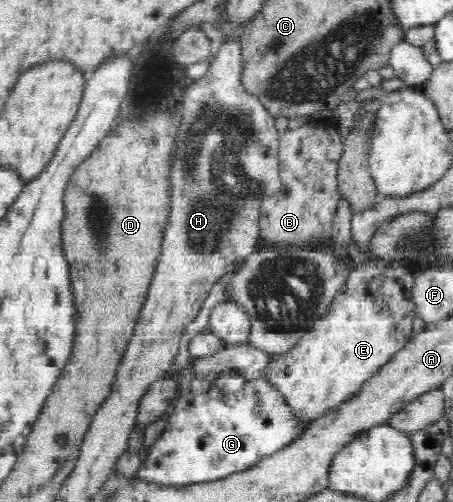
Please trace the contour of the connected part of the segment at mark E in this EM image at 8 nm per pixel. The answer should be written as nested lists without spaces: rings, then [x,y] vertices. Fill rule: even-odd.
[[[383,259],[362,262],[360,266],[354,266],[354,270],[349,273],[347,283],[339,290],[339,295],[335,297],[331,308],[328,312],[315,322],[311,330],[304,334],[302,339],[292,347],[289,351],[281,354],[272,354],[268,367],[264,369],[264,378],[269,381],[275,389],[280,391],[281,396],[286,401],[289,408],[293,411],[293,416],[301,421],[301,424],[308,425],[312,420],[318,420],[351,399],[356,392],[362,389],[362,386],[380,371],[380,367],[389,361],[400,349],[404,349],[404,345],[408,343],[408,339],[412,337],[412,323],[416,319],[415,307],[413,302],[412,287],[414,285],[414,275],[404,269],[404,265],[394,265],[392,262],[385,262]]]

